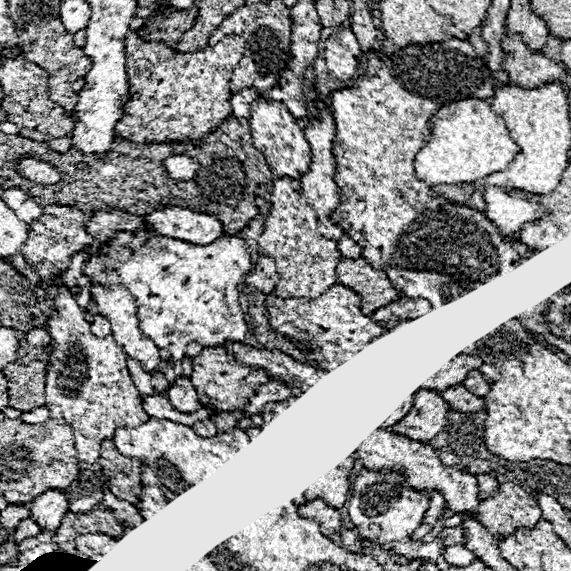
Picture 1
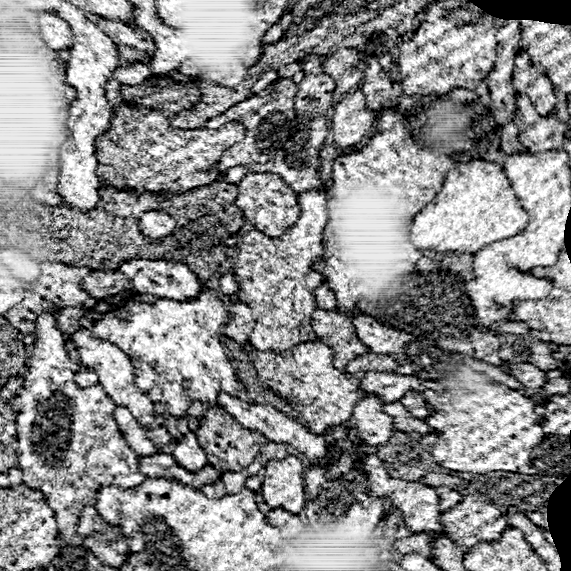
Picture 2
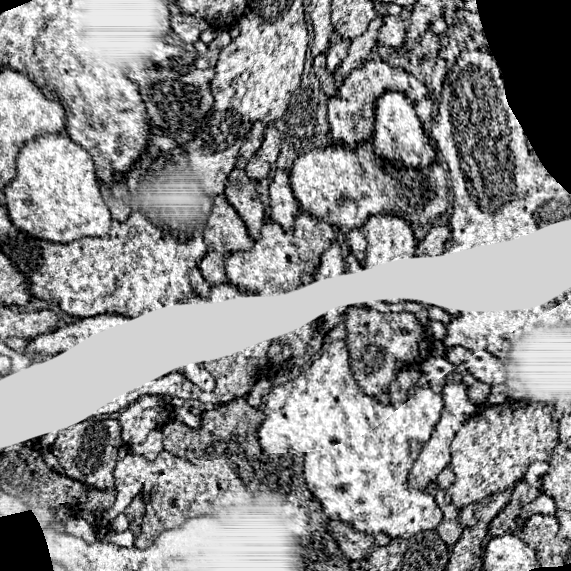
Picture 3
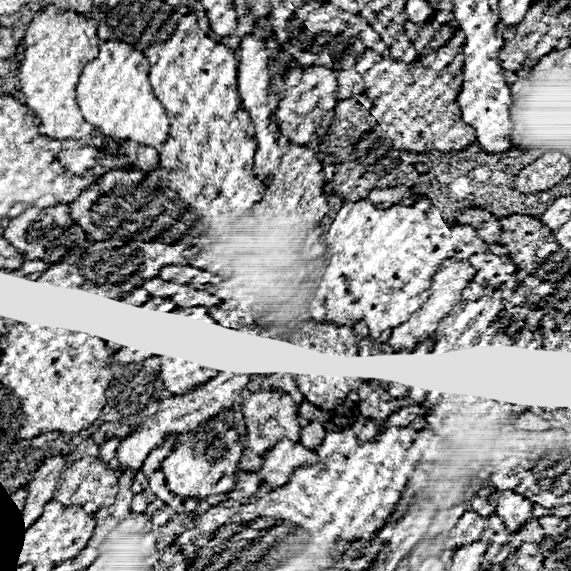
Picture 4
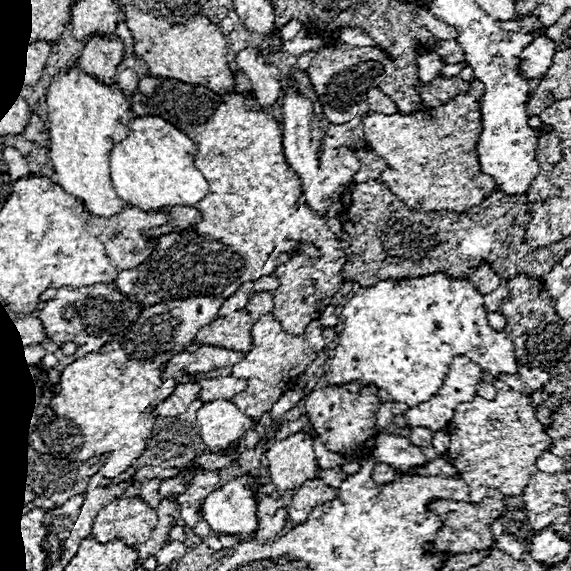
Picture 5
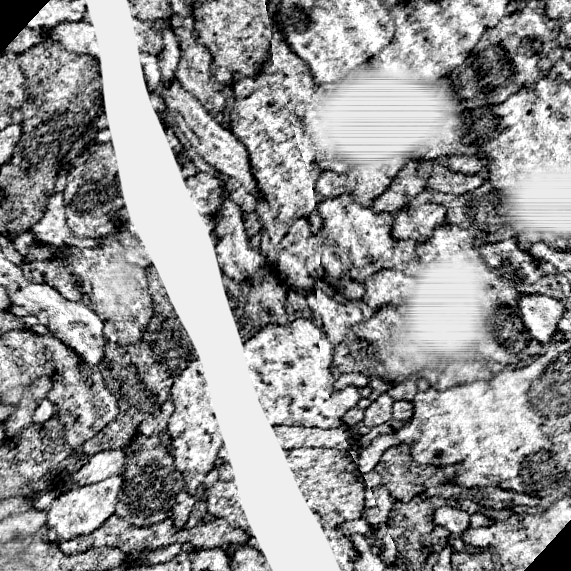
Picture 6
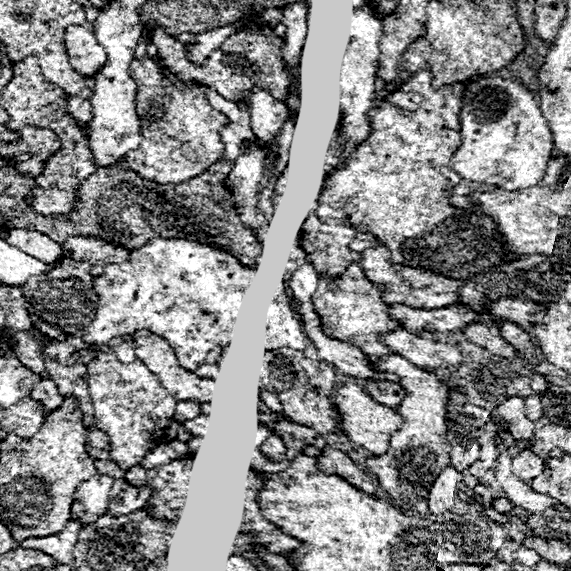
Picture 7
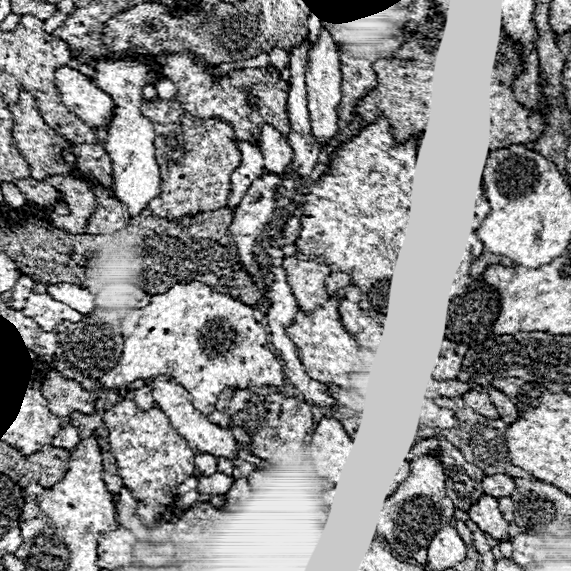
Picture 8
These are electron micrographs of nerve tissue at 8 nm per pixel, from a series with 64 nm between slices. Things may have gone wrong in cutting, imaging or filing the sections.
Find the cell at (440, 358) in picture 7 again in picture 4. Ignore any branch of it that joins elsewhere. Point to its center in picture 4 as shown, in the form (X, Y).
(185, 297)

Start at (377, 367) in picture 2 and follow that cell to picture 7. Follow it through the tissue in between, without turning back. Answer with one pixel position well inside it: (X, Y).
(448, 320)

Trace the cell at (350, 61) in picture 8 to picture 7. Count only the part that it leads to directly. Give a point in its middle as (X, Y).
(407, 24)

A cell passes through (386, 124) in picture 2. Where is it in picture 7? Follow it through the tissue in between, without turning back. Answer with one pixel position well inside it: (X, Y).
(398, 185)

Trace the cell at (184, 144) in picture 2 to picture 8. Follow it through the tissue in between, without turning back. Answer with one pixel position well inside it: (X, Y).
(198, 160)

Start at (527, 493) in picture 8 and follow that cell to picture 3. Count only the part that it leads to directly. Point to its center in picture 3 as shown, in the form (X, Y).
(320, 3)

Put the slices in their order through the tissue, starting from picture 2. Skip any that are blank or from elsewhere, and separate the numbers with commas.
2, 1, 4, 5, 3, 6, 7, 8

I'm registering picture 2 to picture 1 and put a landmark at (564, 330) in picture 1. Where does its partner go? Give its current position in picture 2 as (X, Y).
(512, 363)

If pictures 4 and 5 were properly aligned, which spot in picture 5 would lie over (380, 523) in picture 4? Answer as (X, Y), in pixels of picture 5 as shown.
(385, 559)

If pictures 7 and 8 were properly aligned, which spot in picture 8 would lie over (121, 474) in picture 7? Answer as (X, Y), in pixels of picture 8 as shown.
(141, 533)

